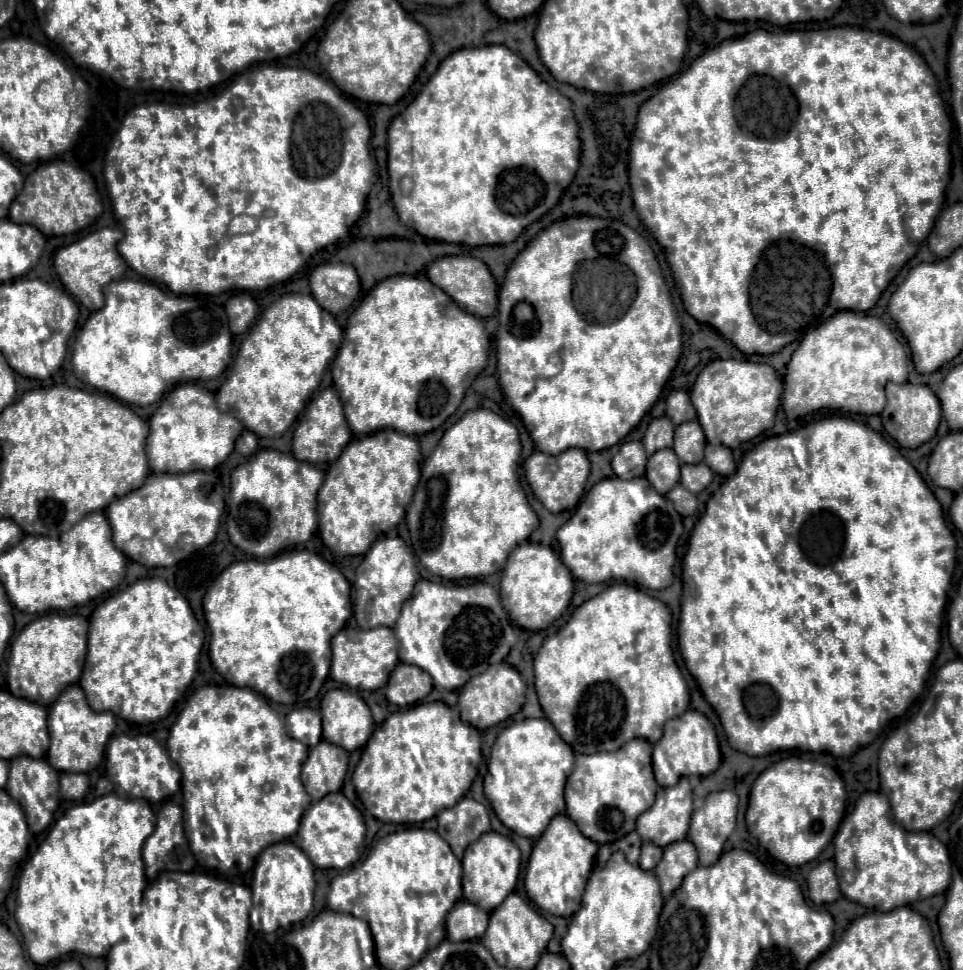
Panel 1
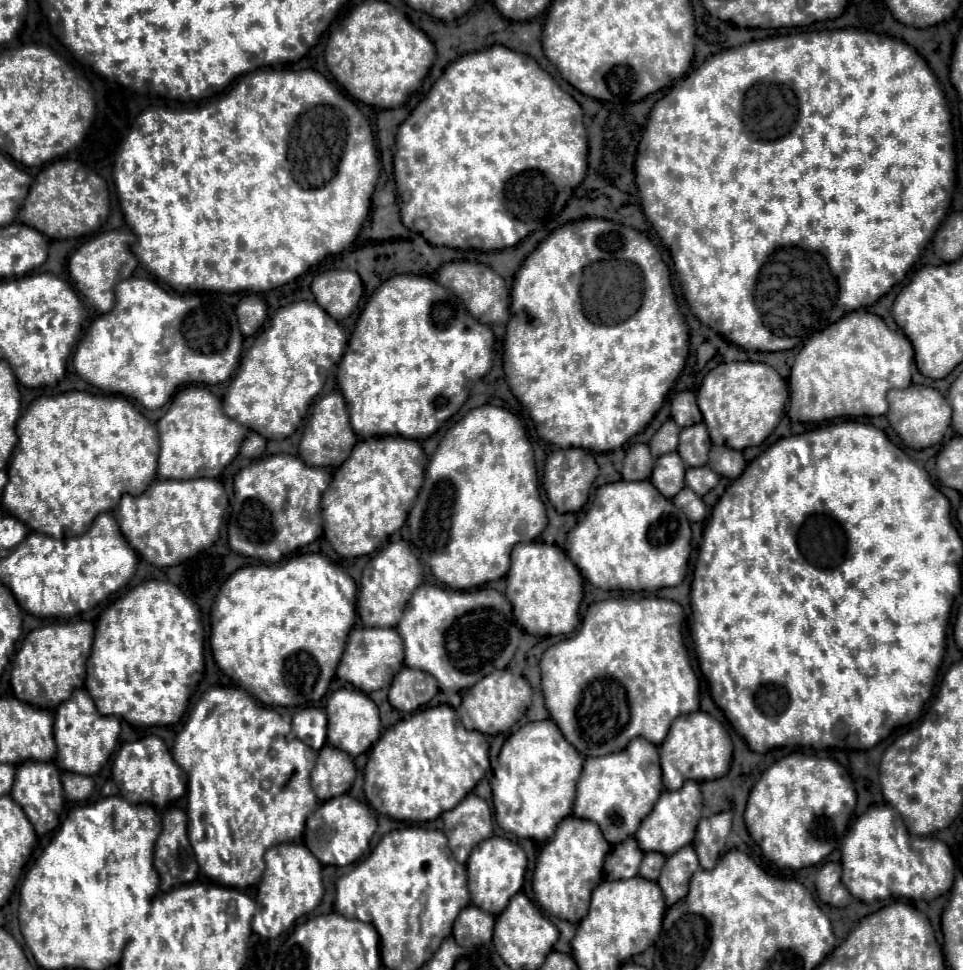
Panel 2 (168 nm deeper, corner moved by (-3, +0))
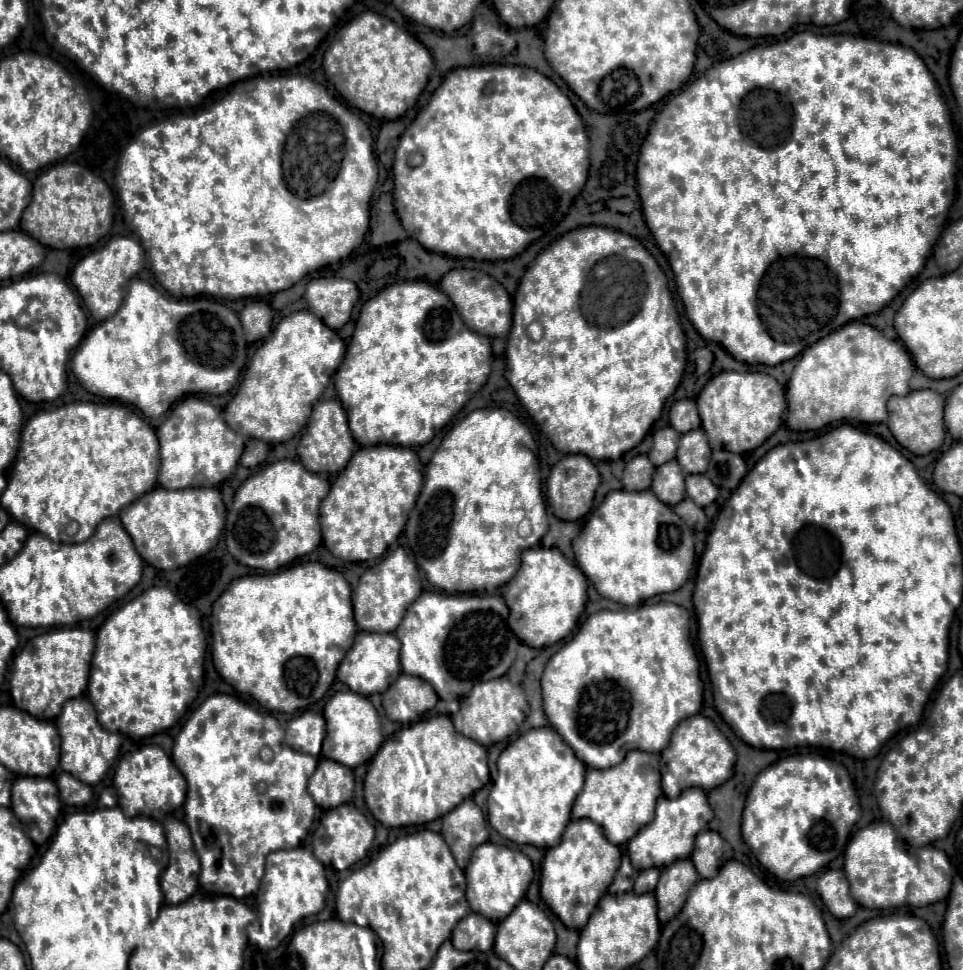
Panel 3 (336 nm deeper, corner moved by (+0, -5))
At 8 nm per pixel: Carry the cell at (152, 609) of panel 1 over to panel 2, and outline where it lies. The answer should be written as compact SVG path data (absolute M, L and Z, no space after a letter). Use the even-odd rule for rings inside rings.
M143 581L95 621L85 689L103 715L117 715L135 727L173 725L183 717L189 695L203 677L203 641L193 601L173 583Z

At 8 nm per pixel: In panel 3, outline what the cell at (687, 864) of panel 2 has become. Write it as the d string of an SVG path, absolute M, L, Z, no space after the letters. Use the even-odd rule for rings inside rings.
M688 858L674 862L672 866L666 866L662 870L660 882L654 890L654 896L658 900L658 918L662 924L672 920L682 910L688 890L696 880L698 880L696 868Z

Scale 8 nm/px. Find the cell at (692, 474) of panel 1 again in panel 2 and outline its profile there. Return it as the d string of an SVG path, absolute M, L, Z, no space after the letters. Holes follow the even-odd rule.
M689 467L685 473L685 485L693 489L699 497L703 497L707 491L711 491L719 481L719 475L709 467Z

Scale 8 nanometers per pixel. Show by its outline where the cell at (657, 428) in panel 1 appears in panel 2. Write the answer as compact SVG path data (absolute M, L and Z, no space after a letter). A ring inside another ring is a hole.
M667 419L659 431L653 435L653 439L649 441L649 449L651 449L651 455L653 457L659 457L663 453L669 453L669 451L675 451L677 449L677 437L679 437L679 427L675 425L673 419Z

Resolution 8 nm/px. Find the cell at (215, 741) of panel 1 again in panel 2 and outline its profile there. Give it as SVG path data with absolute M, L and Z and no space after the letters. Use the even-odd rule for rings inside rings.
M211 687L201 695L175 739L173 759L189 777L187 831L199 869L219 885L235 889L255 885L265 869L265 851L271 845L291 843L301 837L307 817L317 807L317 797L309 785L309 773L315 767L315 751L291 737L291 725L275 709L259 703L241 687Z

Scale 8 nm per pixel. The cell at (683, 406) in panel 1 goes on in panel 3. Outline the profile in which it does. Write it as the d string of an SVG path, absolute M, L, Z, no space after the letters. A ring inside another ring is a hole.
M688 398L674 402L670 408L670 426L680 434L700 428L700 416L696 410L696 402Z

